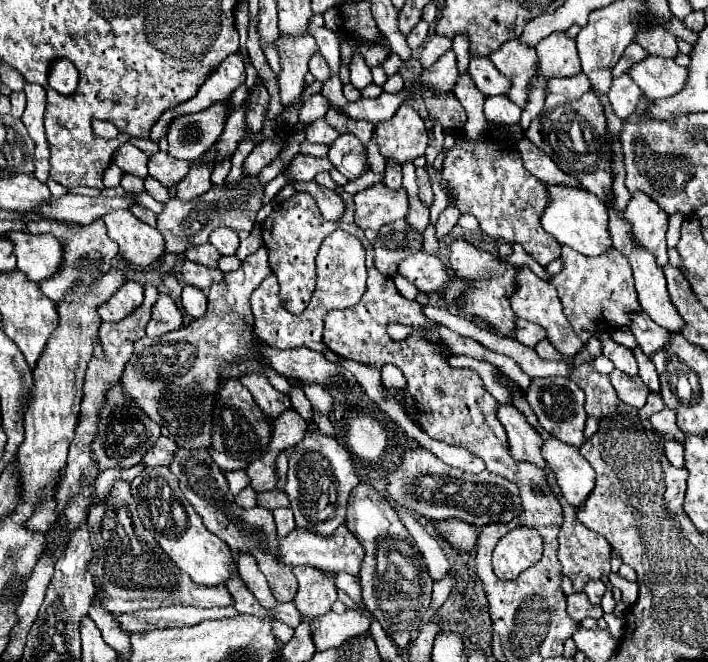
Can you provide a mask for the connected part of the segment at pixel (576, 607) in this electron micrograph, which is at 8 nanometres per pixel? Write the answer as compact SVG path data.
M585 593L569 595L567 597L567 611L575 621L581 621L585 617L593 617L593 619L603 617L603 609L599 605L591 605L589 599L585 597Z

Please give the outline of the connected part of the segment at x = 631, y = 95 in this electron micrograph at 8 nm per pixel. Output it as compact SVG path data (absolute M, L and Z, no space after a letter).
M627 75L613 79L613 85L609 89L609 101L619 119L627 119L637 109L639 99L641 89L637 89L637 85Z

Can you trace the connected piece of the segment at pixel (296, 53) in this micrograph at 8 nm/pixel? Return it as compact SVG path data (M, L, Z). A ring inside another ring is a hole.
M311 35L297 37L297 41L281 41L281 37L279 37L277 51L281 55L281 69L283 69L279 75L281 103L289 105L301 95L303 77L309 71L307 63L309 63L311 55L319 51L319 47Z

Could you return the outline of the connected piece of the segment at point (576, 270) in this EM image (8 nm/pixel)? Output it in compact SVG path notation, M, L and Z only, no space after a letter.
M561 245L561 259L565 267L559 275L551 277L551 283L557 287L565 317L583 341L587 341L595 333L605 333L611 327L627 327L629 315L641 311L635 283L629 275L629 261L621 257L615 247L597 257L585 257L571 251L567 245Z

